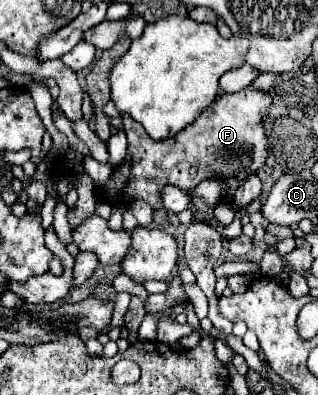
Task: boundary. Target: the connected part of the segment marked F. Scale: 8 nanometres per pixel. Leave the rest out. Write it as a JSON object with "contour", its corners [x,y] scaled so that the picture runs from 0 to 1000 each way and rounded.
{"contour":[[[770,220],[752,235],[695,241],[664,276],[626,291],[613,316],[588,316],[575,337],[525,357],[487,357],[462,347],[462,332],[425,311],[406,291],[387,291],[387,316],[399,332],[406,382],[387,423],[355,428],[336,468],[318,473],[318,494],[336,514],[387,514],[393,504],[450,504],[481,529],[506,524],[506,478],[538,463],[563,478],[607,478],[638,453],[770,453],[796,438],[827,443],[827,413],[840,408],[840,352],[821,301],[840,291],[852,251],[827,230]]]}

